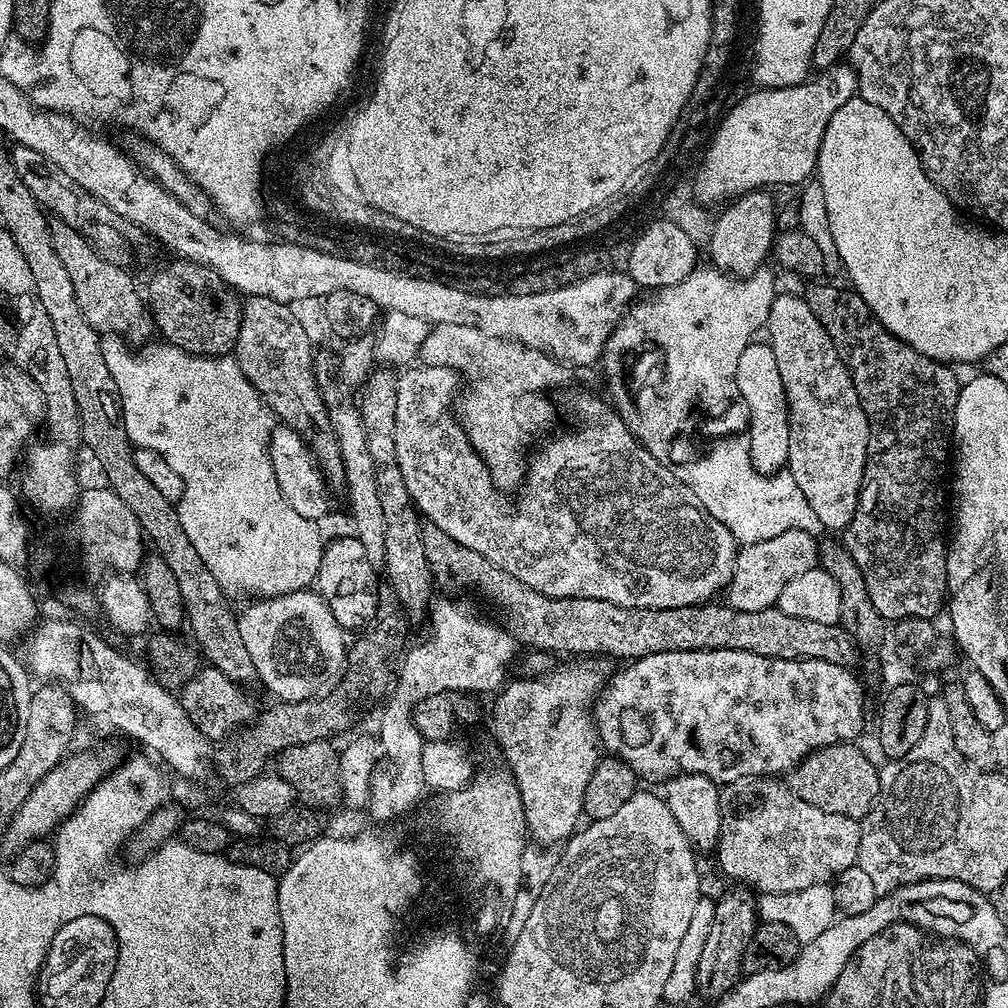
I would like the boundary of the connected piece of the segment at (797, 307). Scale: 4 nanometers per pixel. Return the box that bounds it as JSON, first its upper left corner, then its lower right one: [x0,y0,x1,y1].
[766,294,868,534]

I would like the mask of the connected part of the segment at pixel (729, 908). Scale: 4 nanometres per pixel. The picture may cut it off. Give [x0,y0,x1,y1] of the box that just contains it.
[696,890,758,1002]

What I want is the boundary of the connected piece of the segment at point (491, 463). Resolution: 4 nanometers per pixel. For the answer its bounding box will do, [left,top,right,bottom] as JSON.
[419,324,566,490]

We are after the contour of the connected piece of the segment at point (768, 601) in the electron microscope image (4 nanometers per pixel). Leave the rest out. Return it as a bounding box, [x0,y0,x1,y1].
[726,530,818,610]

